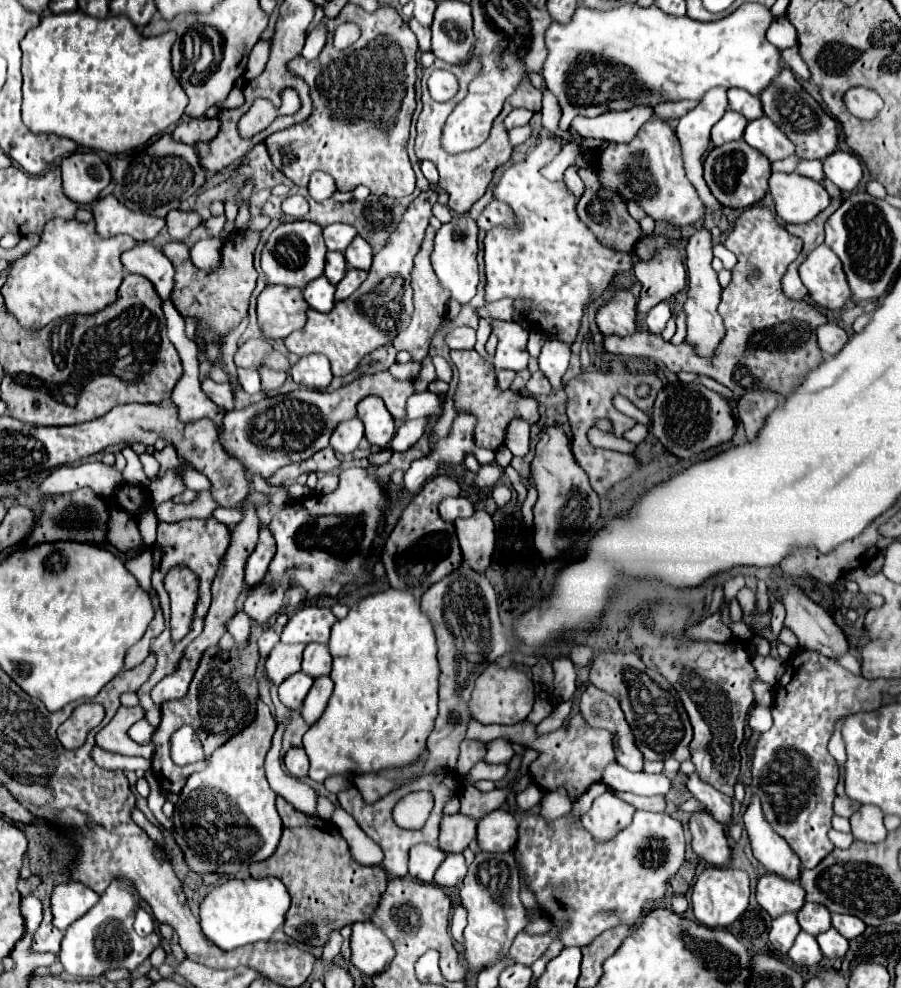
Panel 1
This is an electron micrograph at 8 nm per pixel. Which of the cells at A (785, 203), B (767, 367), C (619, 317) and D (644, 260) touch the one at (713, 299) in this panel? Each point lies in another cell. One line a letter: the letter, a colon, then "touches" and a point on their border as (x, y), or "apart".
A: apart
B: touches (719, 340)
C: apart
D: touches (685, 268)

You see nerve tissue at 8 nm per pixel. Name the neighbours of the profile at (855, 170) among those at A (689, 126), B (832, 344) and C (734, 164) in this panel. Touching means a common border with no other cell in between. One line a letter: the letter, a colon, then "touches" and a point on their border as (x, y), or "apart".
A: apart
B: apart
C: apart

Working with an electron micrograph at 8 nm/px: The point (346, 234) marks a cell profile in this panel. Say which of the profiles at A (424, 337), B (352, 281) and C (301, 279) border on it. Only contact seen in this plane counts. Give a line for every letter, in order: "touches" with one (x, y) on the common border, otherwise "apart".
A: apart
B: apart
C: touches (324, 240)

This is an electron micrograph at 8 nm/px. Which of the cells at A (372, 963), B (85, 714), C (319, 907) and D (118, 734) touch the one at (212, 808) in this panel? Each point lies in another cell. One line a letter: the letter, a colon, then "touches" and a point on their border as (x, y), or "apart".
A: apart
B: apart
C: touches (280, 835)
D: apart

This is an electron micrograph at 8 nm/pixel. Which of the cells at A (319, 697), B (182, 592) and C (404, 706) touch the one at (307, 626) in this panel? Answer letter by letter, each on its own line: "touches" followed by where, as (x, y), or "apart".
A: apart
B: apart
C: touches (330, 631)

